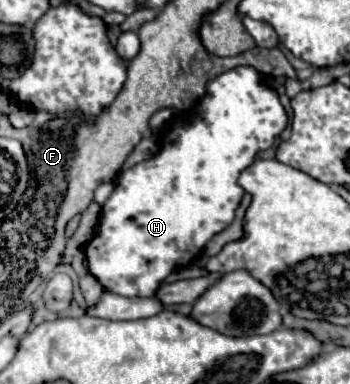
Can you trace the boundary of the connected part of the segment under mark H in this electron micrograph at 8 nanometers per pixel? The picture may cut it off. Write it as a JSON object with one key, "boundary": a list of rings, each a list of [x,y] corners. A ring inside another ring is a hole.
{"boundary":[[[235,67],[223,75],[219,75],[217,79],[209,81],[207,83],[207,95],[199,101],[195,113],[191,113],[189,117],[185,117],[183,121],[177,121],[171,129],[171,133],[167,137],[161,137],[161,149],[147,161],[141,161],[137,163],[133,169],[129,171],[123,171],[117,181],[115,181],[115,189],[111,193],[111,197],[105,201],[103,205],[103,215],[101,215],[101,223],[99,223],[99,231],[95,233],[95,237],[87,243],[85,247],[85,255],[89,259],[89,271],[91,275],[95,275],[99,279],[99,283],[111,291],[111,293],[117,293],[117,295],[125,295],[125,297],[153,297],[157,287],[161,285],[161,281],[173,273],[175,269],[179,267],[187,267],[191,265],[199,255],[201,255],[201,249],[203,245],[215,235],[219,233],[221,229],[225,229],[233,217],[235,217],[235,207],[239,205],[241,197],[243,197],[243,189],[237,185],[237,177],[243,169],[247,169],[255,157],[257,157],[257,151],[263,151],[263,149],[269,149],[275,145],[275,139],[281,135],[281,131],[285,129],[287,125],[287,113],[285,109],[281,107],[279,103],[279,95],[275,89],[267,87],[267,81],[263,79],[263,75],[259,71],[255,71],[253,67]]]}

